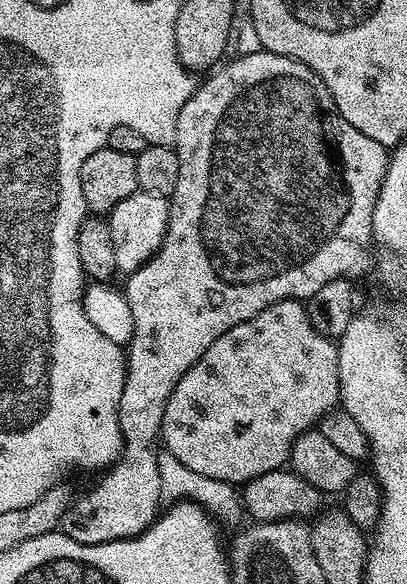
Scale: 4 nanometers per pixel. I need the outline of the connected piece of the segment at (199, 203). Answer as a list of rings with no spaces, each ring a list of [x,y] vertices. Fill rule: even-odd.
[[[263,50],[249,56],[237,55],[235,59],[230,61],[225,68],[217,67],[211,73],[213,76],[205,84],[203,81],[197,87],[192,97],[186,102],[186,106],[182,106],[178,114],[178,130],[174,145],[178,154],[178,186],[170,197],[168,229],[160,249],[142,267],[130,273],[127,277],[128,285],[123,285],[122,288],[126,302],[130,302],[130,314],[134,314],[134,334],[132,341],[126,345],[126,371],[119,410],[120,433],[124,439],[124,450],[120,453],[119,460],[101,475],[105,476],[93,488],[86,489],[81,496],[79,493],[66,510],[62,521],[62,531],[65,536],[74,538],[74,542],[109,544],[111,540],[131,540],[132,537],[139,536],[141,532],[153,527],[161,511],[160,504],[162,505],[158,462],[156,461],[162,414],[176,383],[184,377],[186,370],[190,370],[190,366],[194,366],[194,362],[198,362],[198,358],[202,358],[202,354],[206,354],[206,350],[210,350],[215,340],[222,338],[226,330],[238,326],[238,322],[246,322],[254,318],[254,314],[283,300],[306,302],[318,289],[326,286],[326,282],[339,276],[347,277],[348,271],[359,262],[364,247],[372,240],[372,207],[376,205],[376,199],[388,169],[389,149],[374,142],[374,138],[366,138],[366,134],[354,130],[354,126],[344,128],[348,136],[340,140],[346,118],[342,118],[334,102],[326,95],[326,82],[322,82],[322,78],[318,78],[318,74],[314,74],[314,70],[310,70],[307,64],[293,60],[290,56],[279,56]],[[350,184],[352,188],[360,188],[356,196],[352,196]]]

